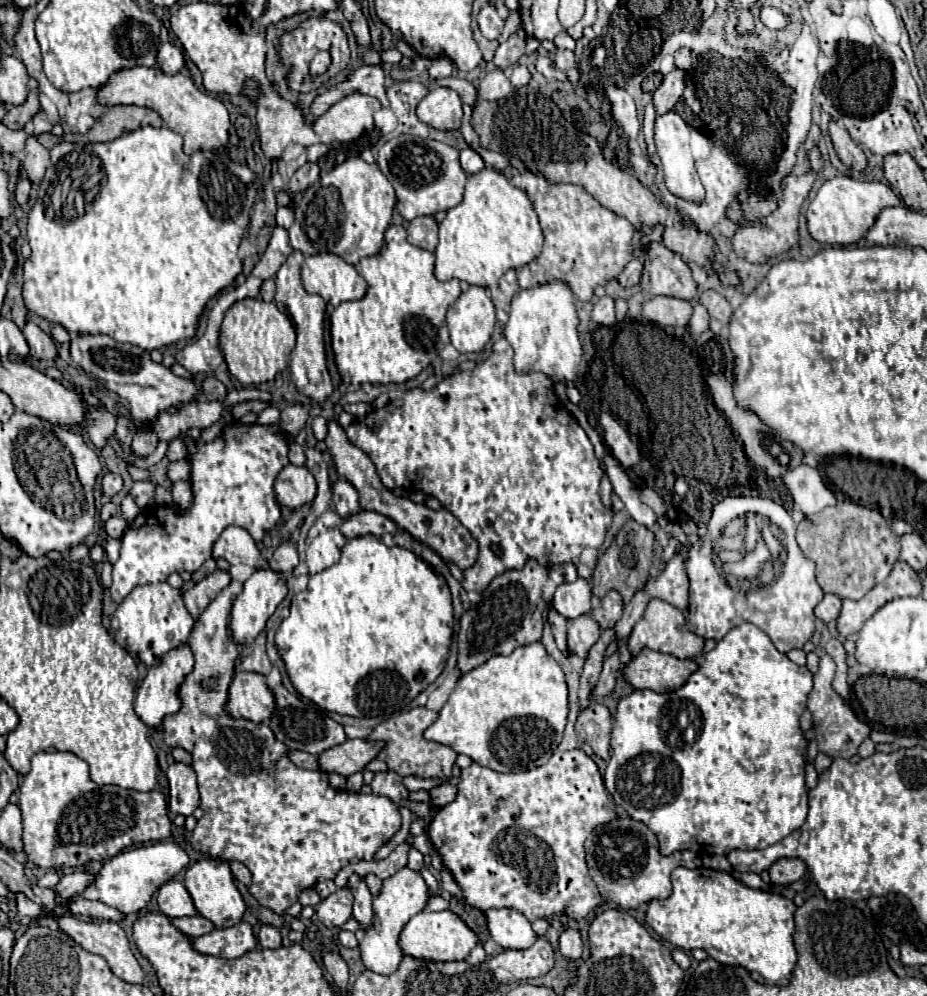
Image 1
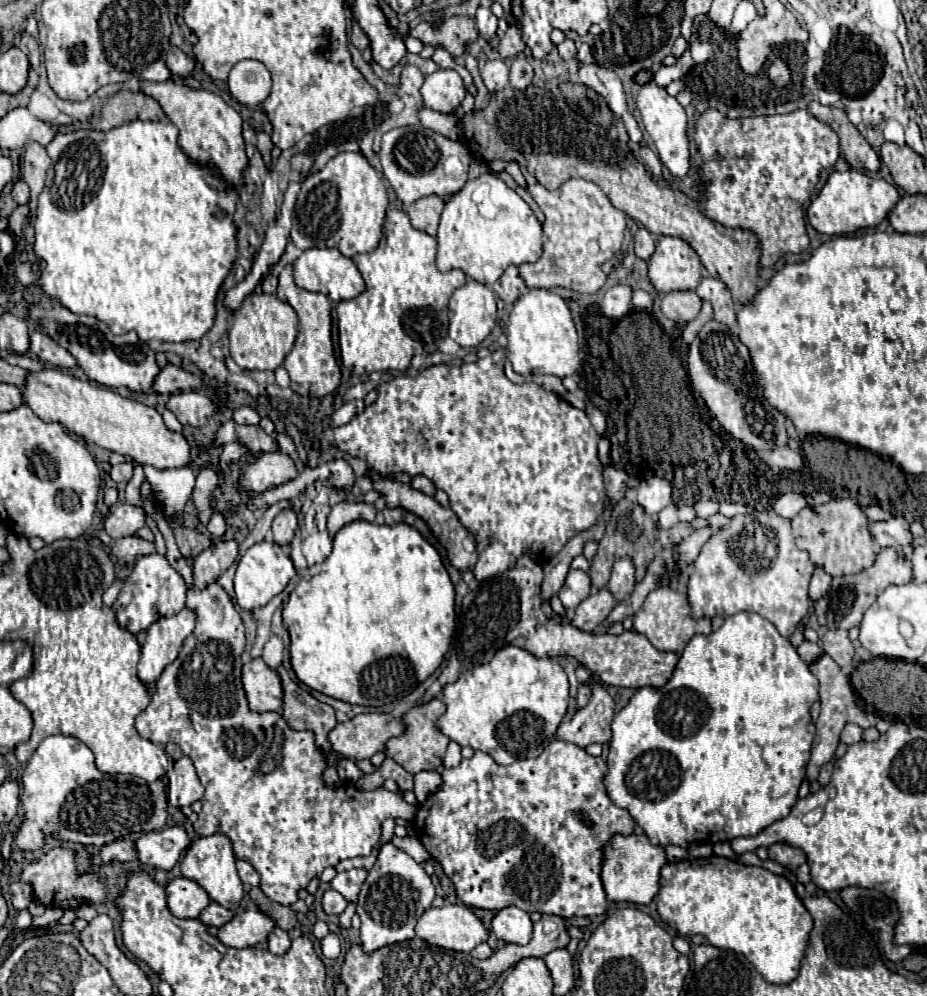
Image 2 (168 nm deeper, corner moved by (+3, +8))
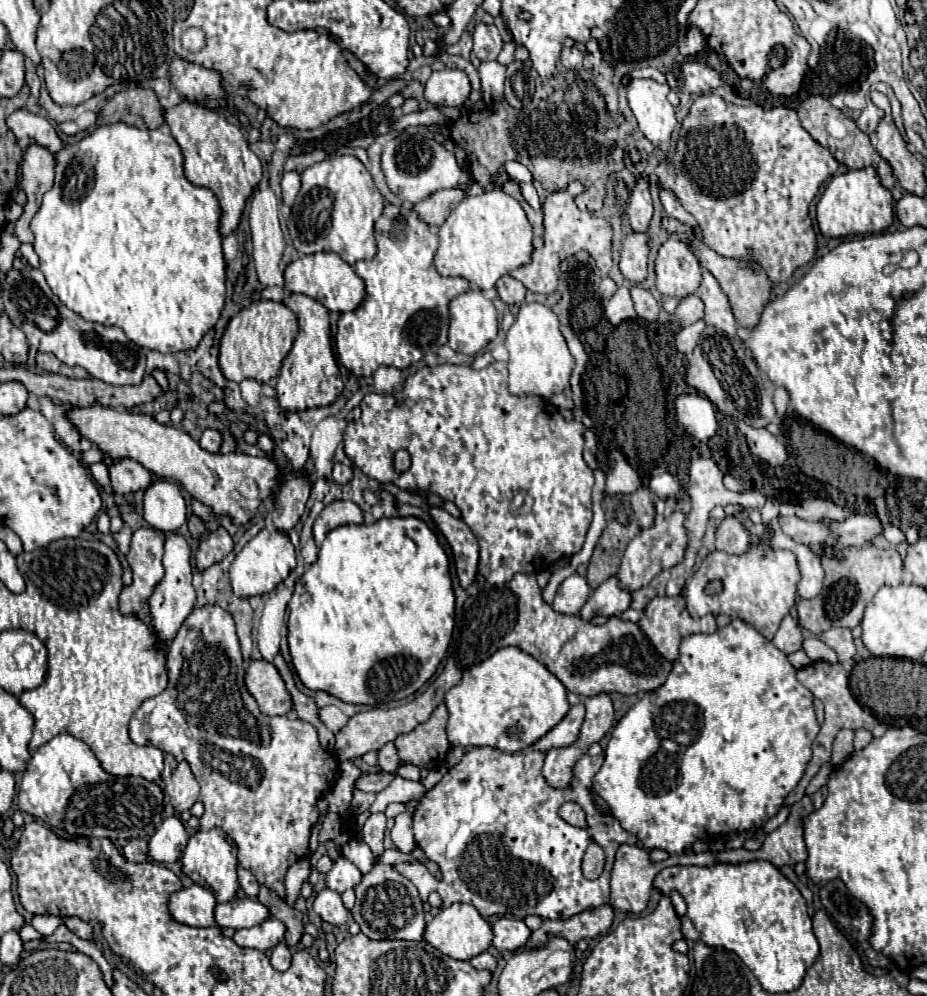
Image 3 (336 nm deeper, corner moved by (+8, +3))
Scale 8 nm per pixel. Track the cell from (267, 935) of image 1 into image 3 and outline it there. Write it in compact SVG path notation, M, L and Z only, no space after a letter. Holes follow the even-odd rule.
M279 943L273 951L271 951L271 965L277 969L277 971L287 971L289 965L291 965L291 953L287 949L285 943Z

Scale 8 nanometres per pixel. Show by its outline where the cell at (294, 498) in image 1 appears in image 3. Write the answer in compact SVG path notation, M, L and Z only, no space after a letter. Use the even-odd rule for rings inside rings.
M91 405L73 407L69 413L71 423L79 429L83 437L95 443L101 451L111 453L111 457L133 459L147 467L151 473L181 483L197 501L213 509L213 513L229 517L235 525L247 525L261 505L261 501L273 491L277 467L267 457L249 457L243 453L209 453L199 447L185 431L171 425L161 425L153 417L139 413L119 413L111 407ZM245 479L245 495L241 493ZM257 487L257 493L253 493ZM251 489L251 491L249 491Z

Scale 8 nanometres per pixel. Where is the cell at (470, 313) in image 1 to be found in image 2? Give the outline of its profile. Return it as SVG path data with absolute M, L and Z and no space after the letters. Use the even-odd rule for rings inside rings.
M476 280L460 286L448 304L450 338L462 348L478 346L496 326L496 298L494 292Z

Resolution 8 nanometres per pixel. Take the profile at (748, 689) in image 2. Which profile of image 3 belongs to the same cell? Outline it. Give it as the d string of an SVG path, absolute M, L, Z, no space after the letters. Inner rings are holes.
M735 619L727 627L717 629L711 635L699 633L699 635L689 635L681 641L679 659L673 663L667 681L657 691L645 693L645 697L637 705L633 705L627 711L627 715L621 721L617 721L617 725L613 727L609 745L605 749L605 761L597 771L597 775L593 777L593 789L609 805L611 813L619 819L623 829L637 835L647 849L663 849L669 855L681 855L687 847L691 847L699 839L713 841L715 837L723 837L731 831L757 829L763 823L767 823L773 815L777 815L787 793L793 791L799 779L803 777L803 769L811 759L811 743L817 733L819 733L819 723L815 719L813 695L807 687L803 687L797 681L795 667L787 661L787 655L781 653L769 639L765 639L751 625L747 625L741 619Z

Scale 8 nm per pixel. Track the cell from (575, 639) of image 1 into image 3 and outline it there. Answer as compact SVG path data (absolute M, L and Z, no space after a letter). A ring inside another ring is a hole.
M609 577L605 583L601 583L595 593L589 595L587 603L581 609L581 619L589 621L595 615L619 615L631 605L631 591L621 589L621 583L617 577Z

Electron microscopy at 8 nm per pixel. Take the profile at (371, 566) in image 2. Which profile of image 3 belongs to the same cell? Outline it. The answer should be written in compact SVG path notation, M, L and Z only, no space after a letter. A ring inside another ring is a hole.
M383 517L375 521L373 525L341 525L327 533L327 539L323 541L319 549L317 561L303 573L303 577L295 583L293 597L289 601L289 649L291 649L291 659L293 667L303 681L305 687L315 689L315 691L327 691L335 697L339 697L345 703L357 703L357 705L383 705L389 701L399 701L415 691L419 691L425 681L437 671L441 659L447 653L453 627L455 627L455 595L451 587L451 577L449 577L449 557L439 543L437 535L431 531L431 527L417 519L417 517Z

